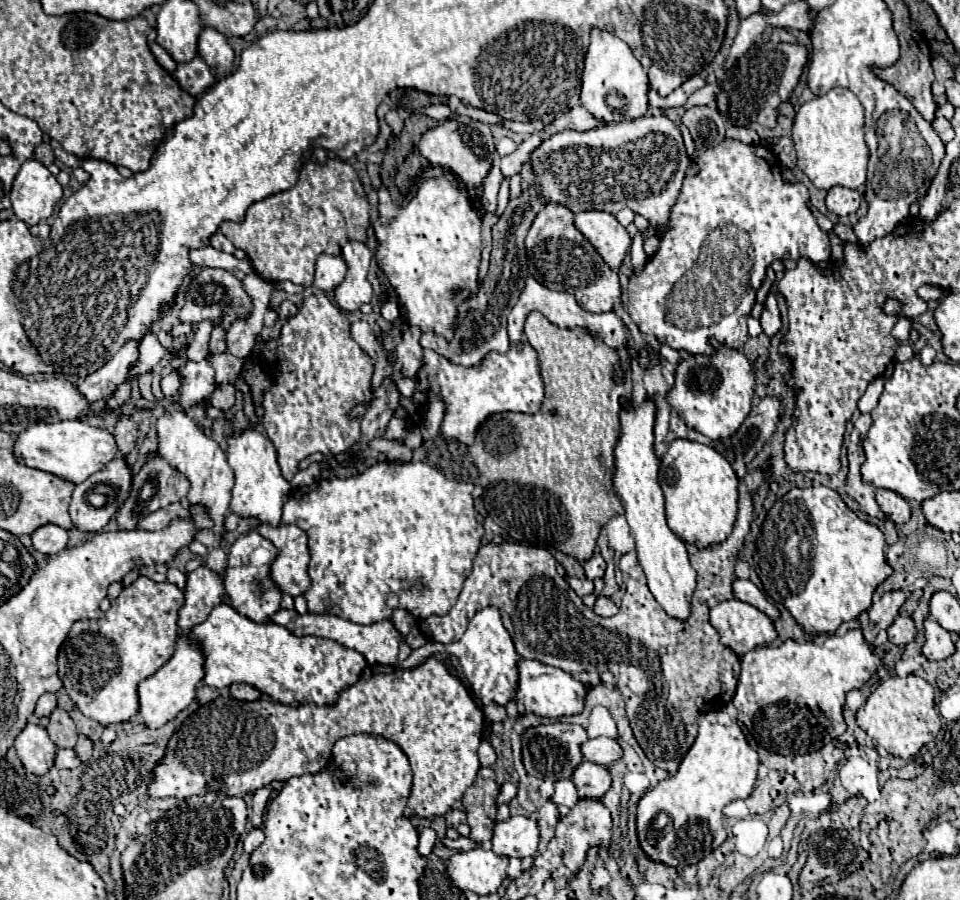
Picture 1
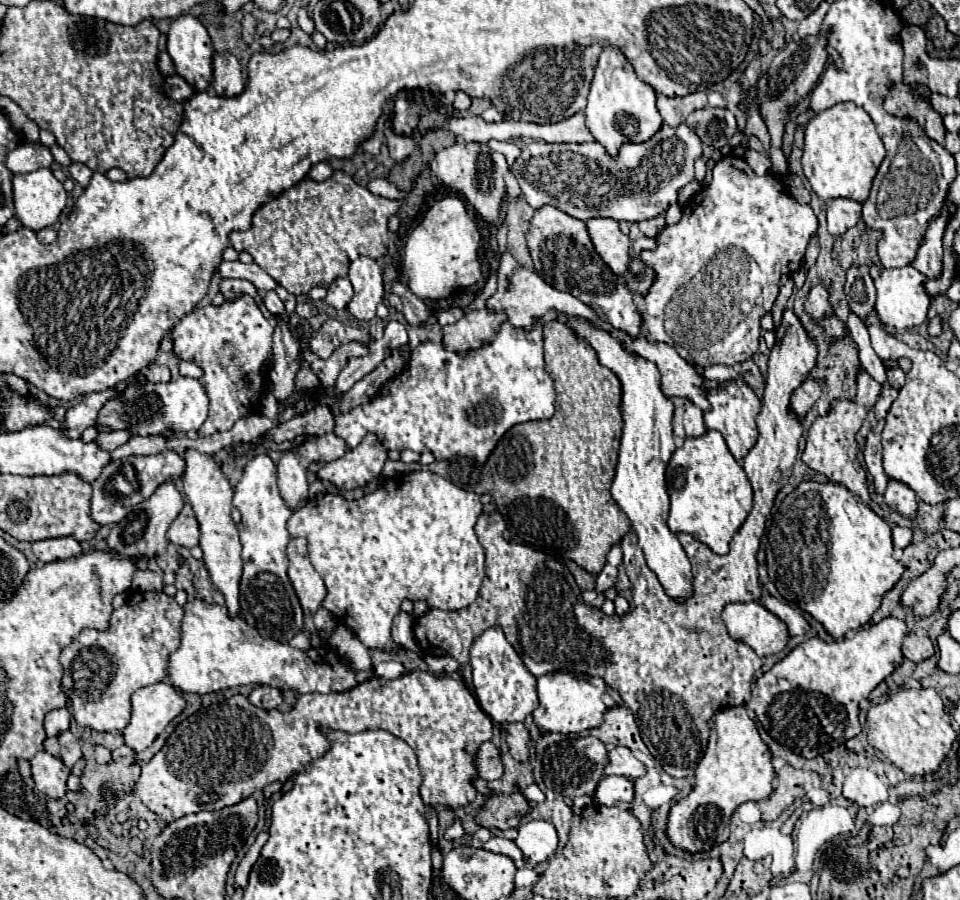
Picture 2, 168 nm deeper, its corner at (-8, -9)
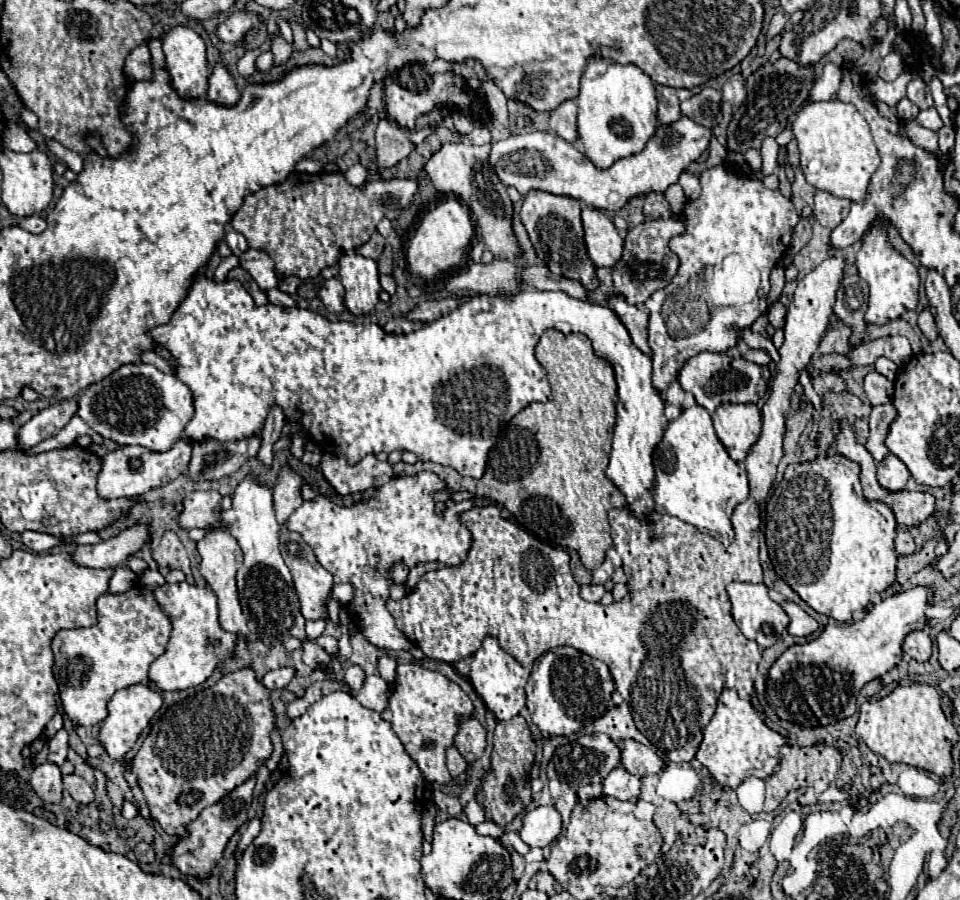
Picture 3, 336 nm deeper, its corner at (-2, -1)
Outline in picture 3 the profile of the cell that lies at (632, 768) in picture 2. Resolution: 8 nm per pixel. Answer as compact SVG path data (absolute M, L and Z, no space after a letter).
M624 740L618 744L622 750L622 766L634 774L634 776L648 776L648 774L658 774L666 762L650 748L636 740Z

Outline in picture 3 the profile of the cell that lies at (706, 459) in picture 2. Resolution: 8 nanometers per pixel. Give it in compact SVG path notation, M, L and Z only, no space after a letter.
M696 404L692 408L682 410L682 414L676 420L670 420L664 428L662 440L654 448L652 462L654 462L654 472L656 472L654 486L650 490L650 494L654 498L654 510L660 514L676 516L676 518L696 526L702 534L708 534L708 536L720 540L724 546L728 546L734 538L730 518L732 518L734 508L748 498L748 478L746 478L746 470L740 468L740 464L736 464L728 456L726 448L718 440L708 410L704 410L702 406Z

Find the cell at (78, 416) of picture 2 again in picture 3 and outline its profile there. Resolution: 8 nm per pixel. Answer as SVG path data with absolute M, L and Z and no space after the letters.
M64 400L64 402L56 402L44 410L40 410L36 416L32 416L26 424L20 426L18 430L18 448L20 450L28 450L32 446L36 446L38 442L56 436L66 424L68 420L74 416L76 412L76 402L74 400Z

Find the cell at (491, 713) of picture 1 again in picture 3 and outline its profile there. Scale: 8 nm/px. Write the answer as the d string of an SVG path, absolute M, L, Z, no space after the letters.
M514 716L508 722L496 724L490 770L482 778L482 786L476 792L476 802L484 808L486 820L506 826L518 814L522 814L526 810L526 806L532 802L530 768L534 764L534 754L536 754L536 742L522 716Z

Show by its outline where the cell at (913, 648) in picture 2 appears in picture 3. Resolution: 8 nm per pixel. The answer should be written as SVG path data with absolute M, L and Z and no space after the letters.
M928 630L910 632L904 638L904 646L902 648L910 658L914 658L918 662L926 662L932 656L932 640L928 636Z

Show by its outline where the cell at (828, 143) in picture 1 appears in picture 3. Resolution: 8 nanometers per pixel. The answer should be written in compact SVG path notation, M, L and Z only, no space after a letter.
M806 102L792 120L792 132L798 140L802 172L810 186L830 192L836 198L862 202L870 176L880 164L870 126L864 116L846 102Z

